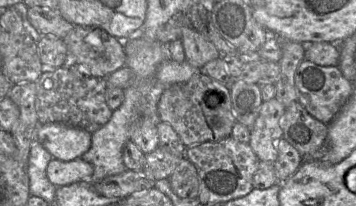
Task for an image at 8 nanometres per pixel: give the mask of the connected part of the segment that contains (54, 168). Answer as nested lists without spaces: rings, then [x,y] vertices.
[[[81,158],[72,161],[52,159],[46,170],[48,180],[56,187],[67,186],[73,183],[91,183],[94,168],[92,164]]]

